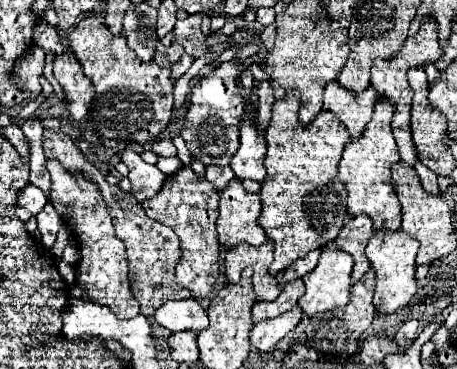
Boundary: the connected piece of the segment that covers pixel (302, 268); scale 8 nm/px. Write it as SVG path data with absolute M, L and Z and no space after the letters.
M312 250L312 252L310 252L310 254L306 254L304 258L298 258L298 260L296 260L296 262L294 262L286 272L284 272L286 282L296 280L296 278L302 278L304 274L312 272L312 270L316 268L316 264L318 264L320 254L322 254L322 250Z

